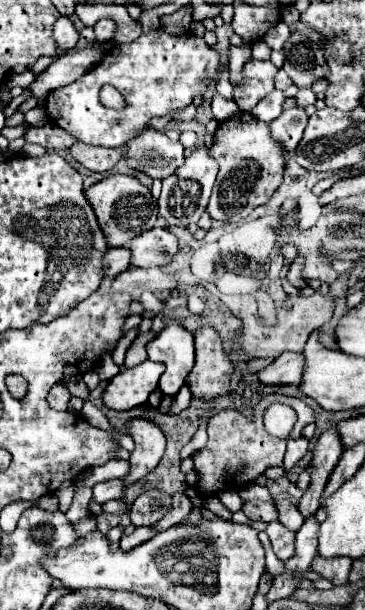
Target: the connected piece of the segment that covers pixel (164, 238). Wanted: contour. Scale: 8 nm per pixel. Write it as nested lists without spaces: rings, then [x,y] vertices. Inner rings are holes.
[[[153,227],[127,243],[133,251],[133,267],[161,267],[179,251],[177,237],[167,227]]]

